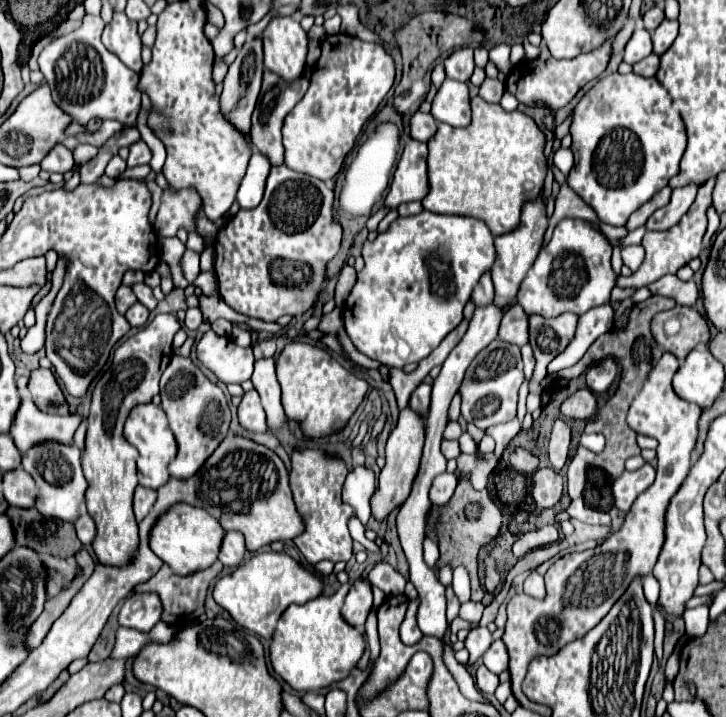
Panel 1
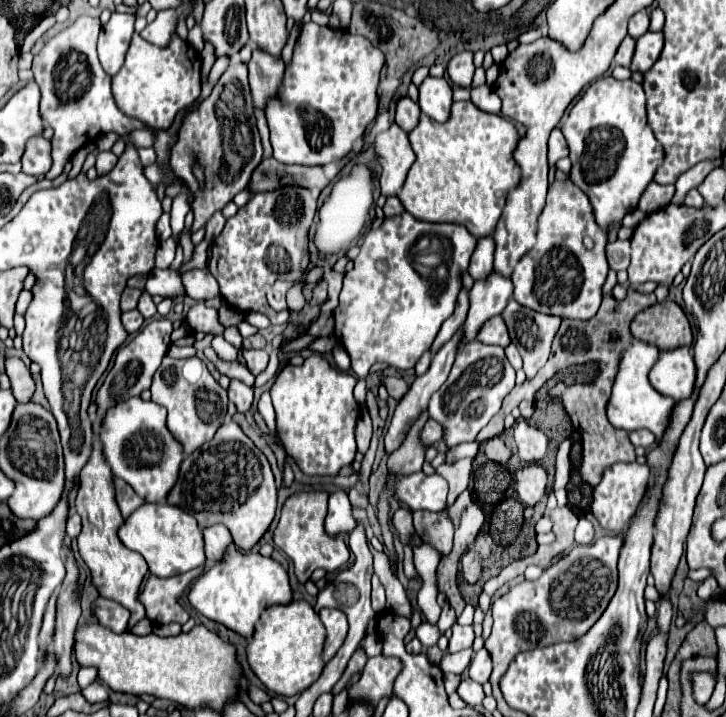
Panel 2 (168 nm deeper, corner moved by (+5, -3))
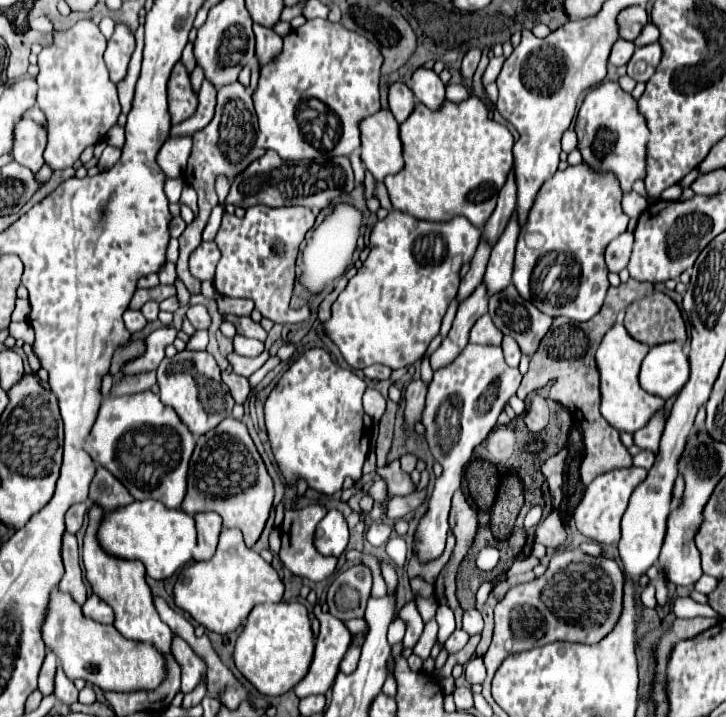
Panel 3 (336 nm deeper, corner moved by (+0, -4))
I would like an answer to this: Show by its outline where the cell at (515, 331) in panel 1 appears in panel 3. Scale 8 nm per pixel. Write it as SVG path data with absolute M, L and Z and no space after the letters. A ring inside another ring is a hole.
M484 314L476 320L476 324L470 330L468 336L470 344L490 344L490 346L500 346L502 342L502 332L492 324L490 316Z

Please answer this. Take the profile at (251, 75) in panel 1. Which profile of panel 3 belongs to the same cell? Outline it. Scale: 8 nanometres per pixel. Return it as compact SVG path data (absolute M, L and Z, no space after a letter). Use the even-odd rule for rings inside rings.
M234 82L230 86L224 86L218 90L218 106L216 106L216 116L212 122L198 130L194 136L194 148L188 158L188 168L184 172L184 180L198 192L198 216L194 222L184 230L180 236L180 258L178 258L178 278L184 282L190 294L200 294L200 280L194 278L188 270L188 256L192 250L196 250L202 242L202 230L208 222L208 216L212 208L218 204L218 196L214 190L214 180L218 174L226 174L230 180L242 172L252 160L260 158L266 154L262 142L258 140L258 126L256 126L256 112L250 94L240 82Z

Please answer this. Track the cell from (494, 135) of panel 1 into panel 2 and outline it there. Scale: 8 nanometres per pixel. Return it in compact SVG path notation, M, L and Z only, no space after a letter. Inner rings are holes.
M471 101L453 103L451 117L447 123L437 123L431 121L427 115L421 115L419 125L409 133L409 141L417 159L397 197L403 201L403 207L421 221L459 223L465 225L469 233L477 239L489 237L493 235L495 225L499 223L499 215L503 215L507 193L515 189L515 185L519 185L521 181L521 169L513 159L513 151L519 139L521 137L511 121L501 115L485 113Z

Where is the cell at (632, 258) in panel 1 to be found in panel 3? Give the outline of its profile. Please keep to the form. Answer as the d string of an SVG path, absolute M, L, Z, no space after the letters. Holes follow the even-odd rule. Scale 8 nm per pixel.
M624 232L616 236L606 248L606 266L610 272L620 272L628 266L632 254L632 232Z

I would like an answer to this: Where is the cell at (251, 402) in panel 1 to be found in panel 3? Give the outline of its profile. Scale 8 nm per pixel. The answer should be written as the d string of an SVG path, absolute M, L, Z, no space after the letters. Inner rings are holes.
M222 370L222 380L224 380L224 384L230 388L230 394L232 394L232 398L234 398L238 404L242 404L242 402L248 398L250 386L248 386L248 380L246 380L244 376L238 376L238 374L234 374L234 372Z

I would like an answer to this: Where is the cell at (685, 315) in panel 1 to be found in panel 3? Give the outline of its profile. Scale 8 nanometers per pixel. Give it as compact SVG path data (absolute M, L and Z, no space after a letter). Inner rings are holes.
M654 292L626 310L624 326L628 334L648 346L662 342L686 342L686 324L676 302L664 292Z

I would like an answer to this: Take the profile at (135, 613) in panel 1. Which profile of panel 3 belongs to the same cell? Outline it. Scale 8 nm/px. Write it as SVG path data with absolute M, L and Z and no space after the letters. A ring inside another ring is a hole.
M94 594L88 596L88 600L82 606L82 612L84 612L84 616L88 616L88 618L92 618L96 622L102 622L102 624L112 624L114 622L112 608Z

